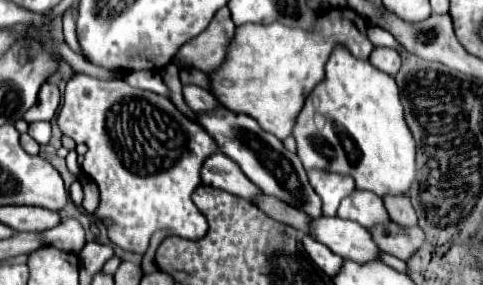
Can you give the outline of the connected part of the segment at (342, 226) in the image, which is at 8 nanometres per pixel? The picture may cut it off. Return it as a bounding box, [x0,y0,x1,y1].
[308,217,378,263]

